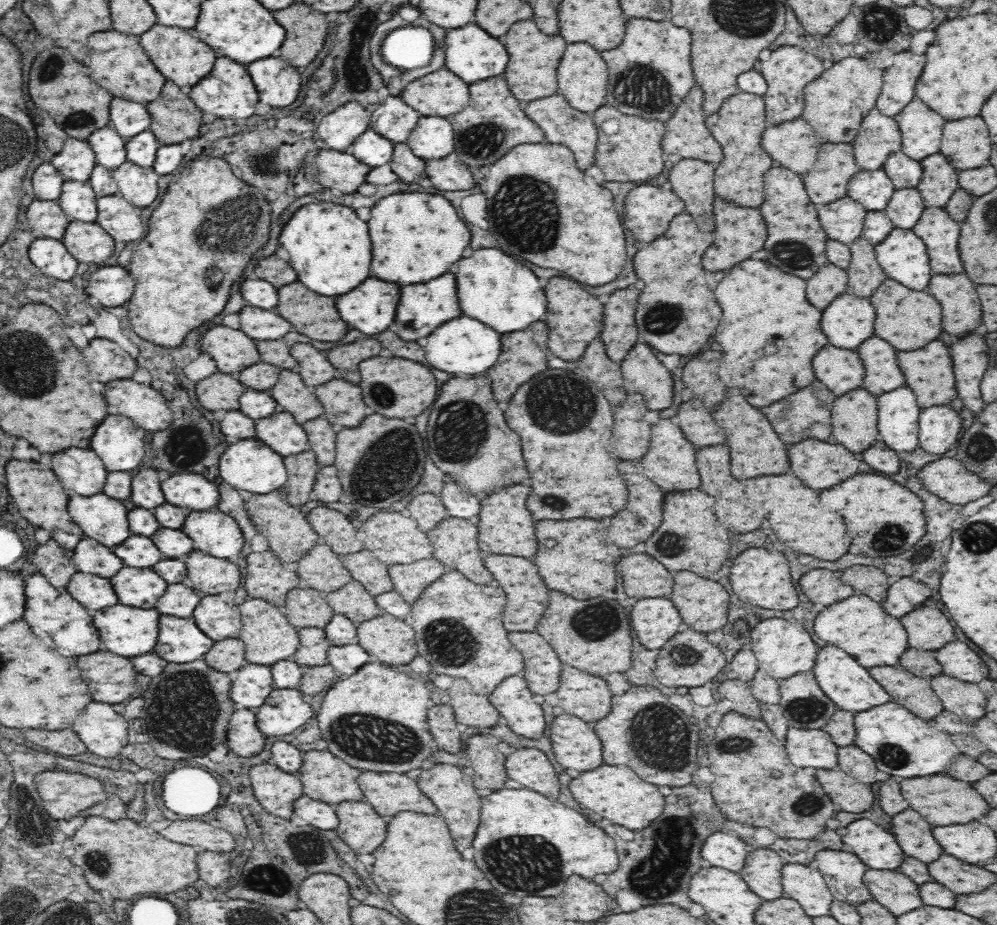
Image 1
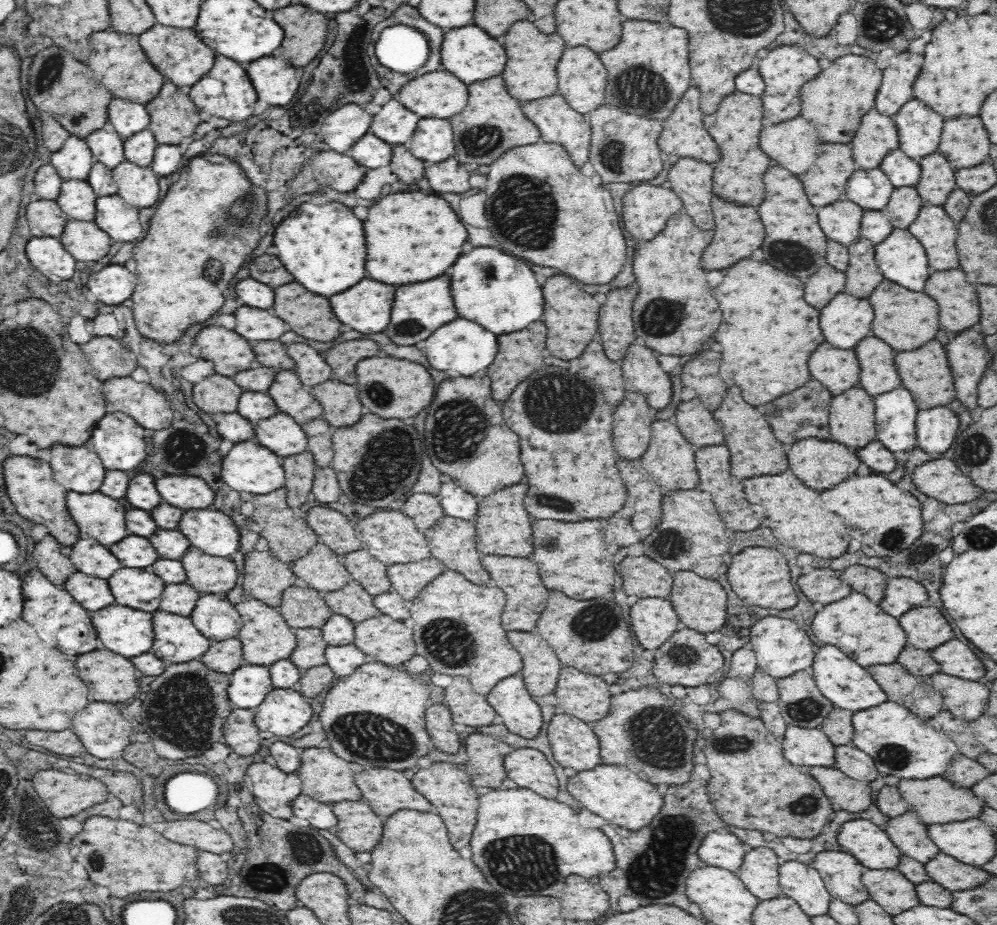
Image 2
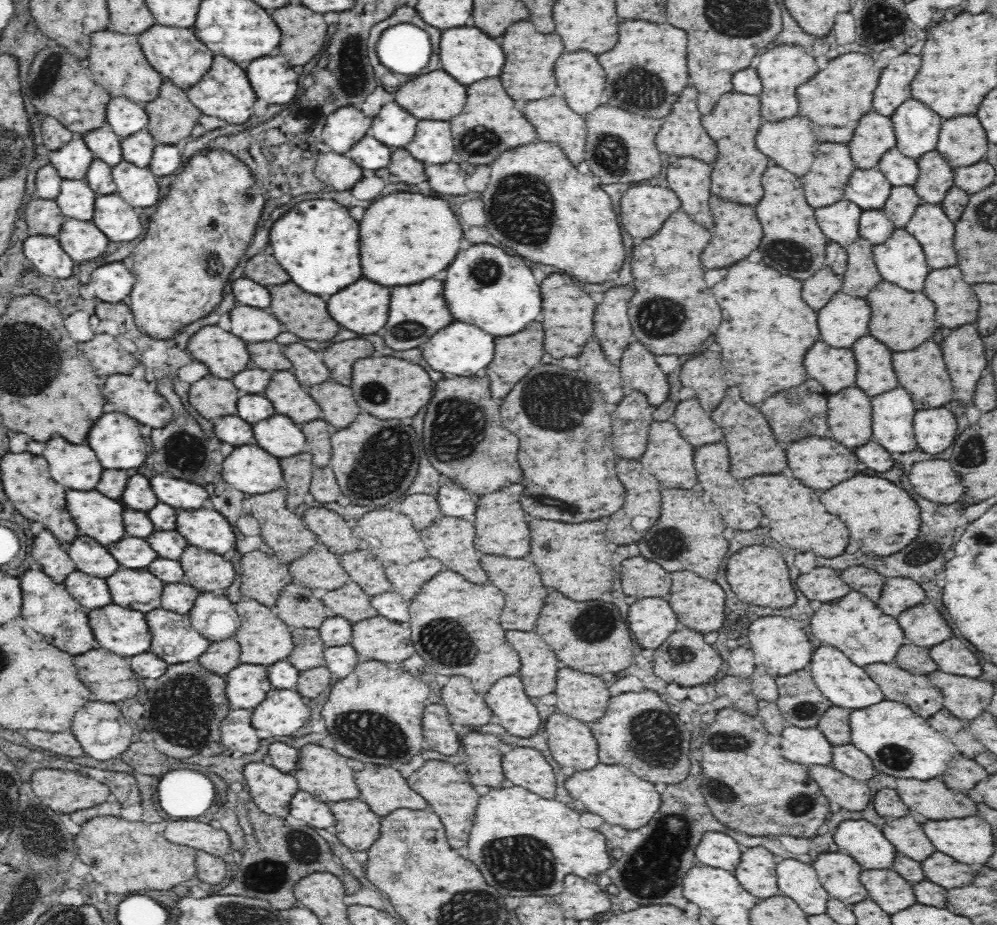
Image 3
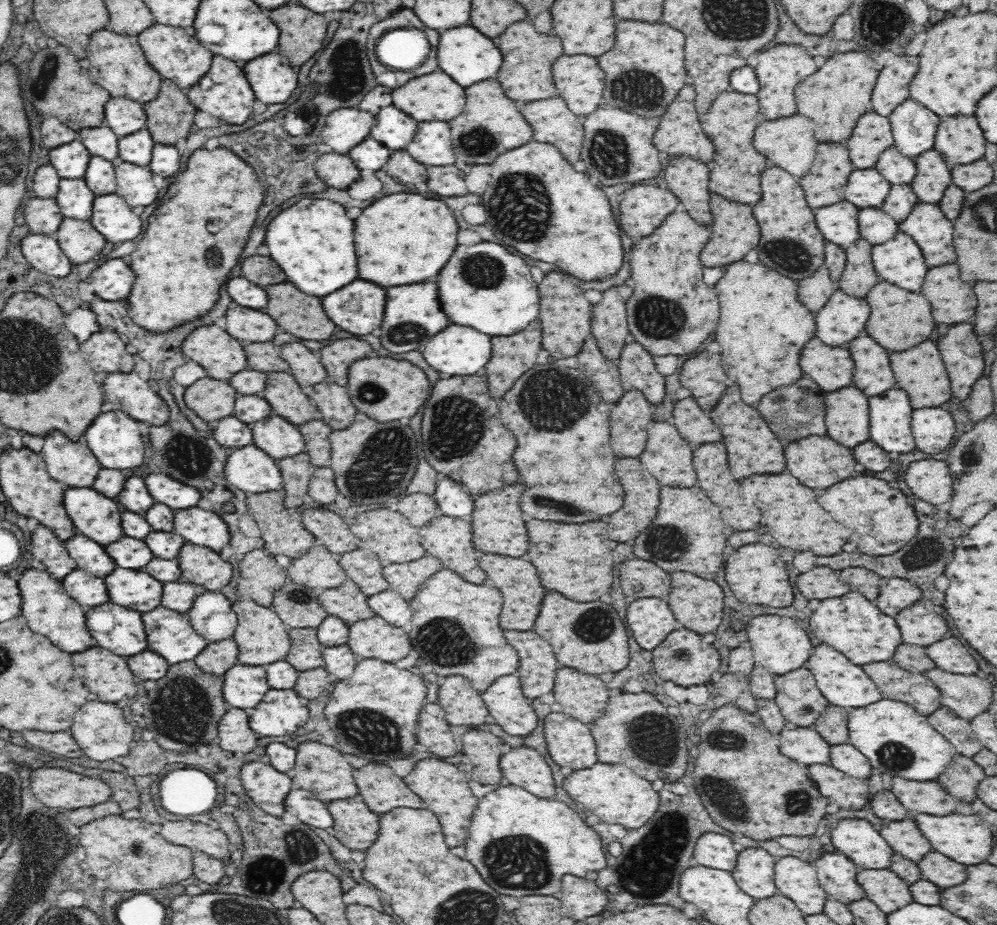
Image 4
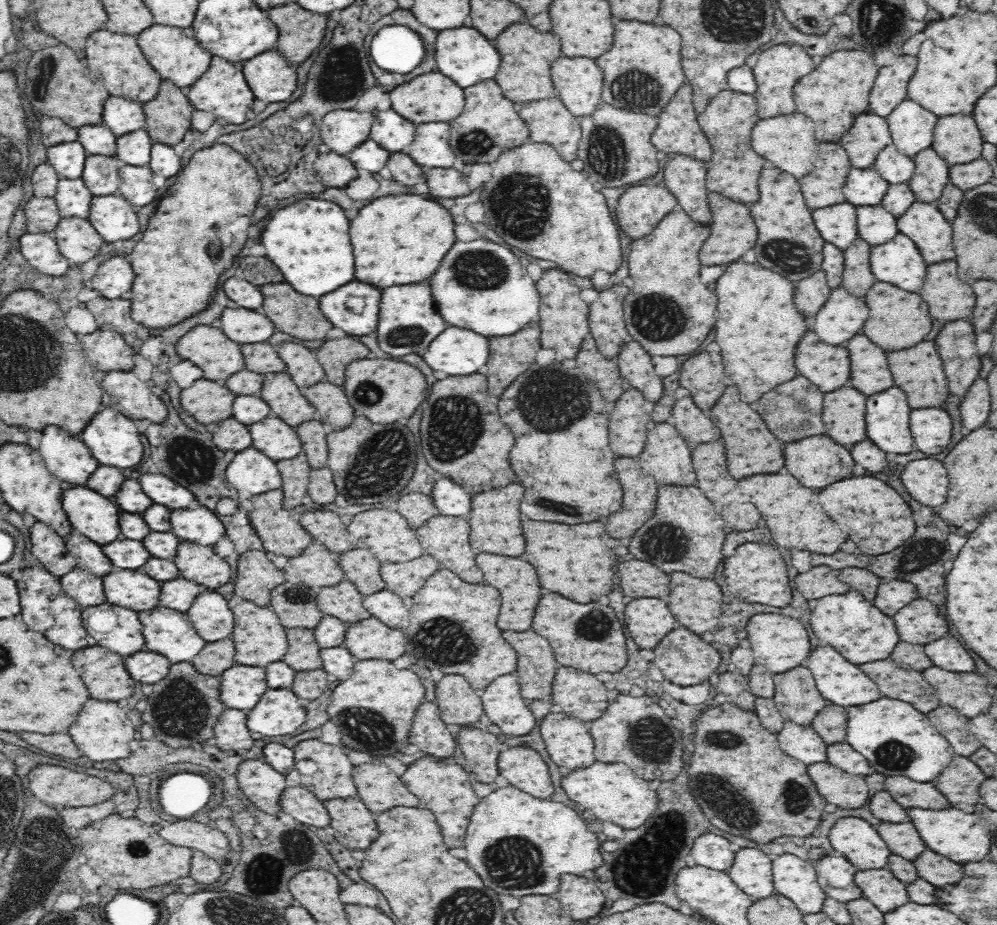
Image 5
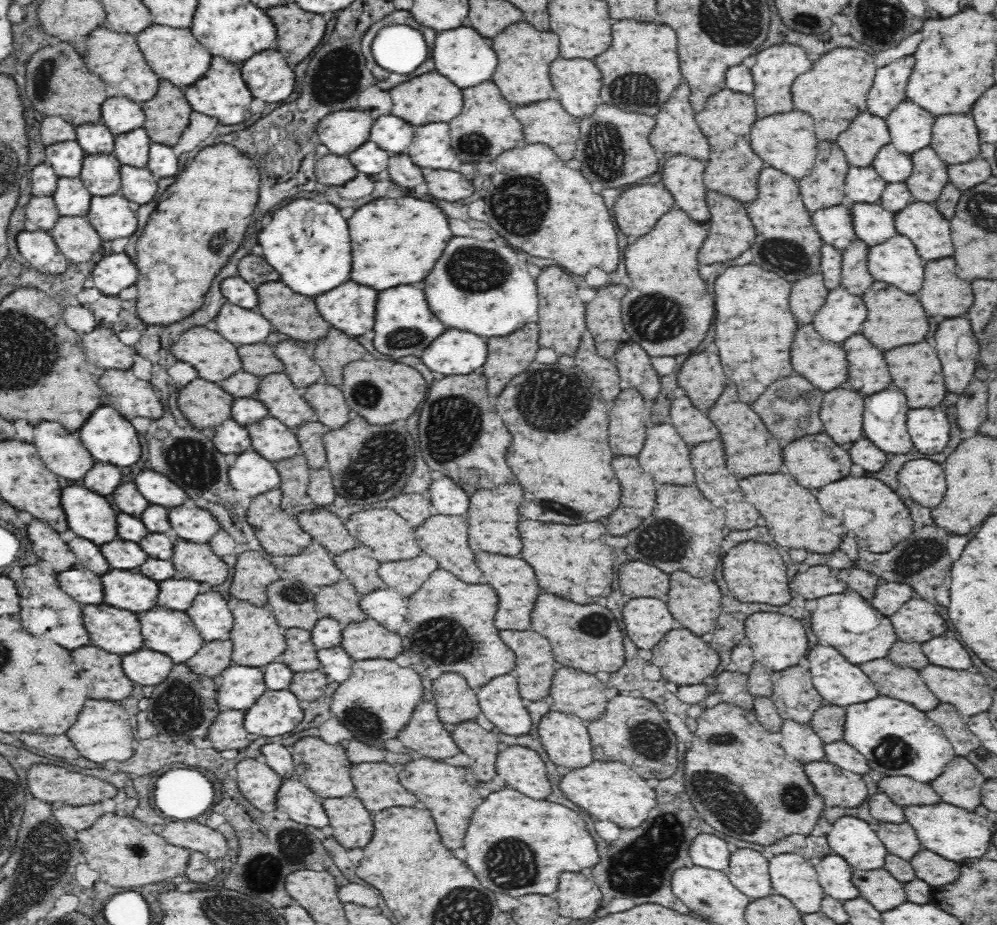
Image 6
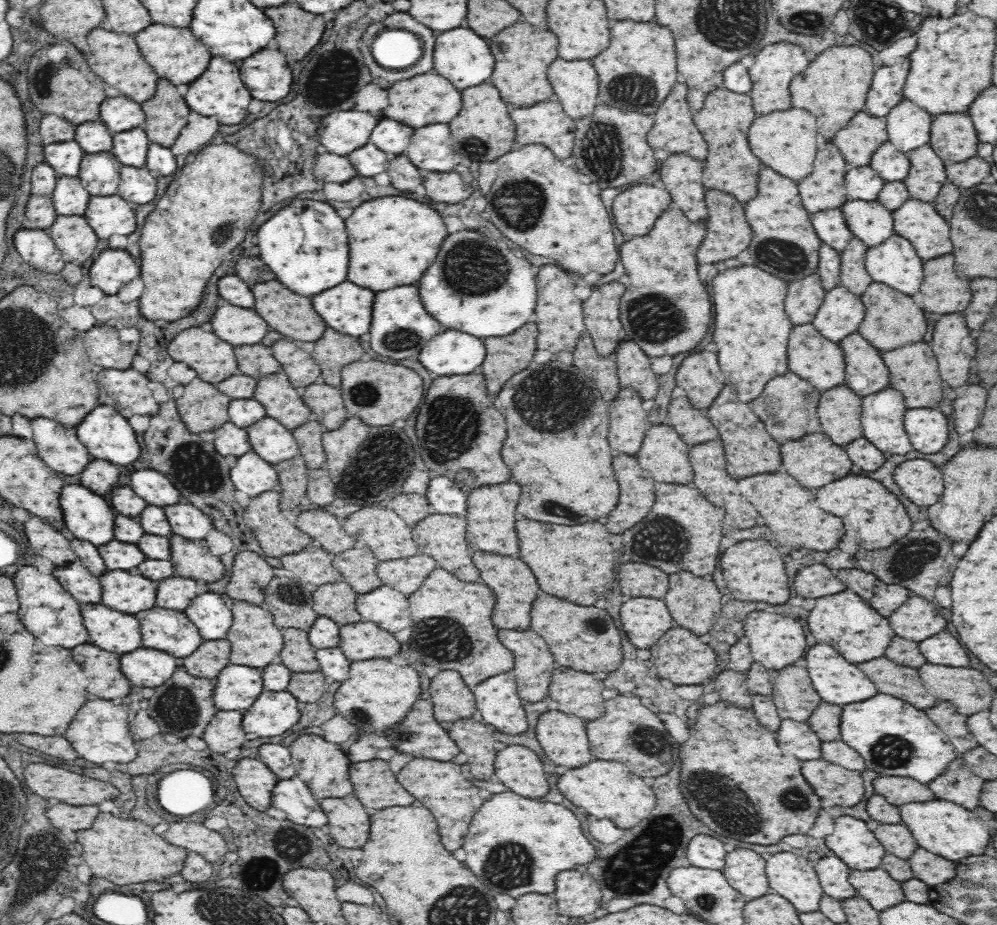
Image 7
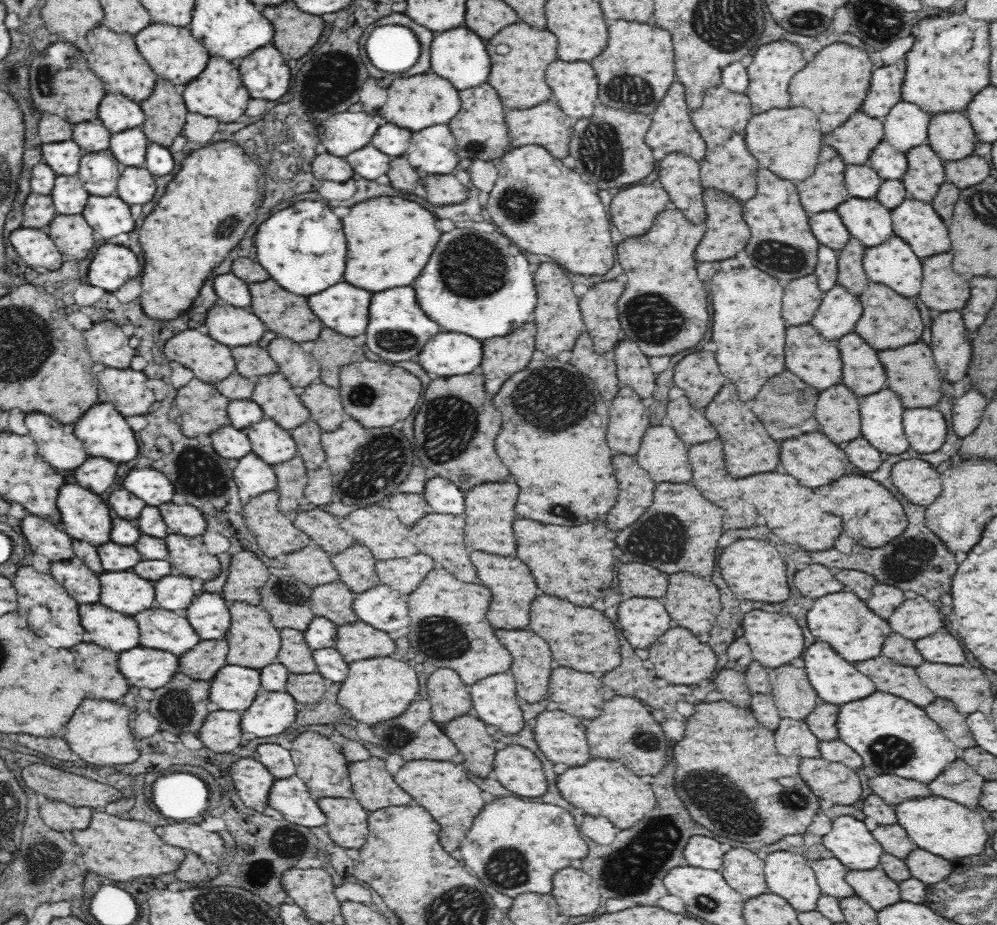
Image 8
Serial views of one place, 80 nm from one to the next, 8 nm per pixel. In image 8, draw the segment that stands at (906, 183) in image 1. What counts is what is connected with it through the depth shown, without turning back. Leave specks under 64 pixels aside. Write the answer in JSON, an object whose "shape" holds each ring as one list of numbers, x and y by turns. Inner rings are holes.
{"shape":[[886,140,872,151,869,164,884,181,902,180,908,170,907,155]]}

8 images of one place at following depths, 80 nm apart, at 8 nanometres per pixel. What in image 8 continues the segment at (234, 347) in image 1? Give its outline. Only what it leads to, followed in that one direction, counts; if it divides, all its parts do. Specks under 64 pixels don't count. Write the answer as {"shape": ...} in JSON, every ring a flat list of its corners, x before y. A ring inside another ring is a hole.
{"shape":[[198,328,184,330,170,338,164,352,170,360,188,366,195,373,195,378,206,383,216,384,236,370,230,348,214,342,208,334,200,334]]}

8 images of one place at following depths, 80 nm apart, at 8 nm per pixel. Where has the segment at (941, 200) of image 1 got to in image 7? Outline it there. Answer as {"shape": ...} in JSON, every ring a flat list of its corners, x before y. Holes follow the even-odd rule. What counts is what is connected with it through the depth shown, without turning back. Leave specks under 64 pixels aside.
{"shape":[[930,144,920,146,907,154,910,159,910,172,904,180,910,198,922,202,936,200,942,182,946,180,946,162]]}

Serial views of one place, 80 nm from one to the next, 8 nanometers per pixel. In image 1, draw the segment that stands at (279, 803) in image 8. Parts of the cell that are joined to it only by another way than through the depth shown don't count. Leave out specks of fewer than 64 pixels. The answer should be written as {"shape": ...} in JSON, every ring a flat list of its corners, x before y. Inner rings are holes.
{"shape":[[307,795,296,800,295,813,298,818,323,831,337,829,339,825,339,818,333,805,317,801]]}

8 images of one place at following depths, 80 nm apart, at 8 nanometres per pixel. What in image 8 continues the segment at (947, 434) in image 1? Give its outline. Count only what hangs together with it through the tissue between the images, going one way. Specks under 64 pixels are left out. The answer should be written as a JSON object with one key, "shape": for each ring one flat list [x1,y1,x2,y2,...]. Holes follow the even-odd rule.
{"shape":[[930,408,906,410,903,422,911,449,916,452,930,454,946,442,946,420,942,412]]}

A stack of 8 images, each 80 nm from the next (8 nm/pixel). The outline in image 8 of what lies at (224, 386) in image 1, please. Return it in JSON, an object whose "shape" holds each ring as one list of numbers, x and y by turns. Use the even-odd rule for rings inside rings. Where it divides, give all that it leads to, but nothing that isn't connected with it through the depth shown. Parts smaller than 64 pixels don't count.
{"shape":[[198,378,177,389,174,404,183,418,183,433,188,437,210,435,221,426,230,425,227,413,229,401,215,384]]}

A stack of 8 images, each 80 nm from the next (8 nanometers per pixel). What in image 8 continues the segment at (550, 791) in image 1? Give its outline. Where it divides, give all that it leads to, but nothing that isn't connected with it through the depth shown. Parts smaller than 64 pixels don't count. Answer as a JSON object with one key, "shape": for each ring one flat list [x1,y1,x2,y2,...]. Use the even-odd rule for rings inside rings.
{"shape":[[508,746,496,751,494,774,501,787,524,799,535,800,548,792,541,760,524,746]]}

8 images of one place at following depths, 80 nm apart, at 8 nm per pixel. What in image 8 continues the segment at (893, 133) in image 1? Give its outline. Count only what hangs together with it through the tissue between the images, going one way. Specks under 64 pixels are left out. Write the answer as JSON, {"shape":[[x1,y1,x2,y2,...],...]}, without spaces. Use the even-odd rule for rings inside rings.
{"shape":[[856,112,852,114,852,118,836,128,832,134,826,136,826,144,834,146,840,156,844,158,844,162,848,165,868,165,872,151,885,140,884,123,882,118,870,118,864,112]]}

